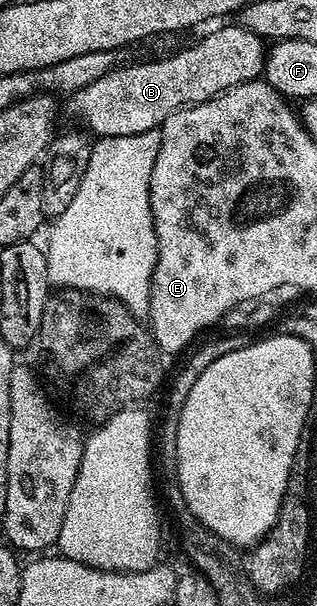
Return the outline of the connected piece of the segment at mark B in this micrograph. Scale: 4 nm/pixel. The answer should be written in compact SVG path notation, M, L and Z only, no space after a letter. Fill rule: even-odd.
M230 24L230 26L221 26L218 30L210 32L206 38L198 40L194 46L189 46L186 50L181 50L178 54L173 54L170 58L153 58L150 62L133 62L130 66L124 66L124 64L118 65L116 68L108 70L103 76L99 76L99 80L94 80L92 84L87 84L87 88L79 88L79 92L68 95L67 102L69 102L69 114L77 122L82 122L87 129L90 130L90 135L97 138L110 138L111 136L135 136L139 132L147 132L148 130L156 130L165 121L167 116L171 116L176 110L181 109L182 106L194 106L200 102L206 102L211 100L219 92L223 92L227 88L231 88L235 84L240 82L252 82L262 77L265 69L265 55L267 53L266 43L255 32L250 30L244 30L241 26L236 24Z

